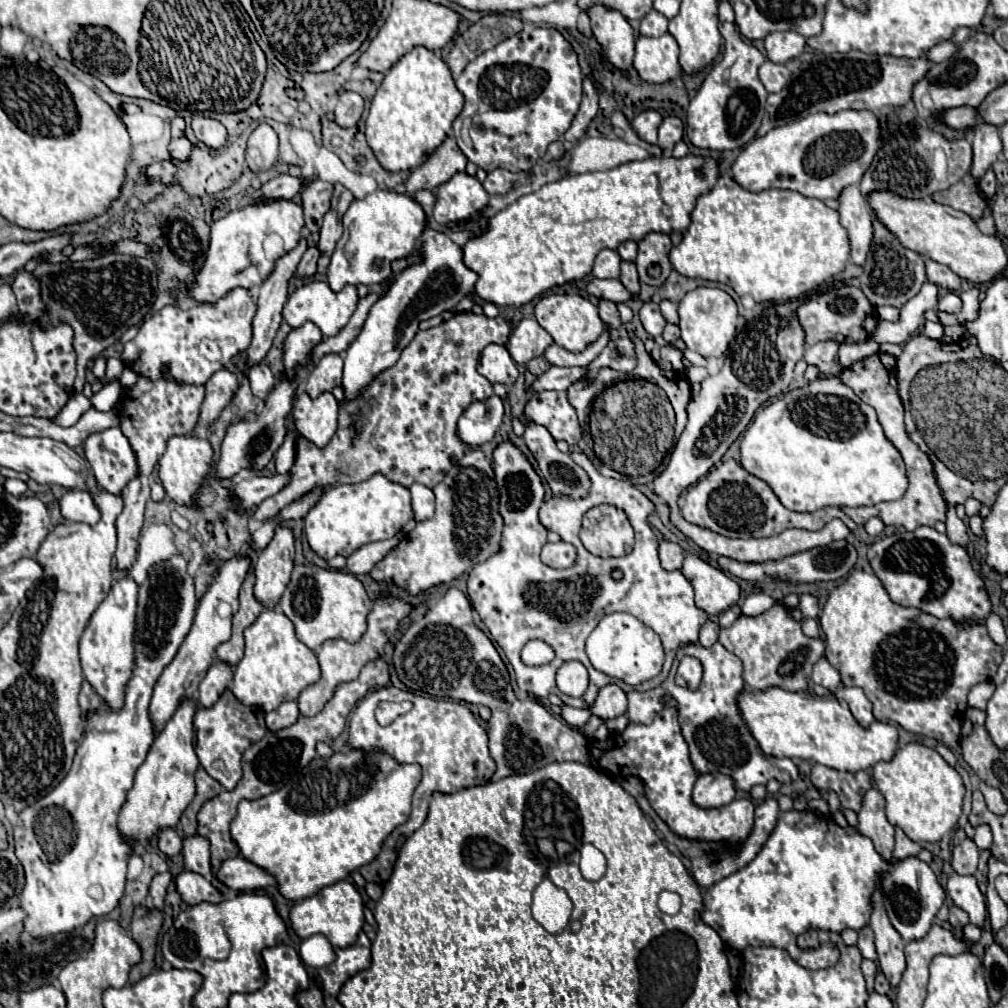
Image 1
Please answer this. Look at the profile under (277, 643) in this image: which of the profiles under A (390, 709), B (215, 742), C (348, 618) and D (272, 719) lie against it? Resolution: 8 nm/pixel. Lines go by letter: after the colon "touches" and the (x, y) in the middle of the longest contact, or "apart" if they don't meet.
A: apart
B: touches (239, 700)
C: touches (295, 632)
D: touches (281, 703)

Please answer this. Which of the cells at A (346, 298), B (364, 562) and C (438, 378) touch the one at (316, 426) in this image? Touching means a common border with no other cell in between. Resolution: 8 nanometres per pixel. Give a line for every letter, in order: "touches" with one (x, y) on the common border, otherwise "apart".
A: apart
B: apart
C: touches (331, 438)

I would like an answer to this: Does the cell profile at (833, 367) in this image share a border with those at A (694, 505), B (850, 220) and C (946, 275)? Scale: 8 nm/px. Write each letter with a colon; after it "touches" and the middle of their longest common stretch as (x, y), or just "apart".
A: touches (777, 495)
B: apart
C: apart

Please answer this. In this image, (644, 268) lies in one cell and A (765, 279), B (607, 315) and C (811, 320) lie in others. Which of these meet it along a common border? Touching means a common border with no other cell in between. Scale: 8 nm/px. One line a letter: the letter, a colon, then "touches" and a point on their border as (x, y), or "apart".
A: touches (670, 259)
B: apart
C: apart

